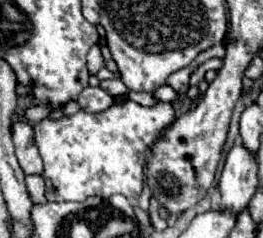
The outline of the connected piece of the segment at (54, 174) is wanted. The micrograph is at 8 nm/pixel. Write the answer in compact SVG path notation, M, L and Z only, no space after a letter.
M133 101L113 103L103 113L87 113L79 109L71 117L51 119L33 125L35 145L43 159L47 201L85 201L87 197L125 195L137 201L143 189L145 151L175 119L171 103L143 107Z

